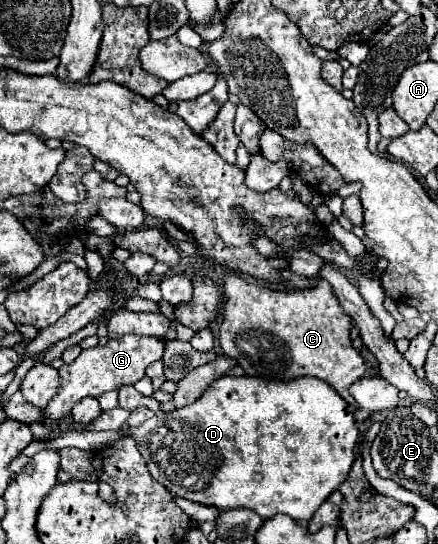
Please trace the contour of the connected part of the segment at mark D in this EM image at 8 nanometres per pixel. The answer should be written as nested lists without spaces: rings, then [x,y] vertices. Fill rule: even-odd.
[[[222,376],[216,380],[210,390],[206,390],[192,406],[176,408],[174,412],[156,412],[154,418],[150,418],[146,424],[140,428],[130,428],[130,436],[136,438],[138,450],[144,456],[150,474],[162,482],[174,496],[200,502],[200,504],[212,504],[218,508],[250,508],[262,518],[272,518],[276,514],[286,514],[296,522],[310,520],[314,512],[320,508],[320,504],[334,492],[338,486],[346,480],[352,464],[354,464],[354,448],[358,444],[358,426],[356,420],[350,412],[350,406],[344,398],[336,394],[334,388],[326,386],[326,382],[318,378],[294,378],[294,380],[260,380],[260,378],[250,378],[250,376]]]

